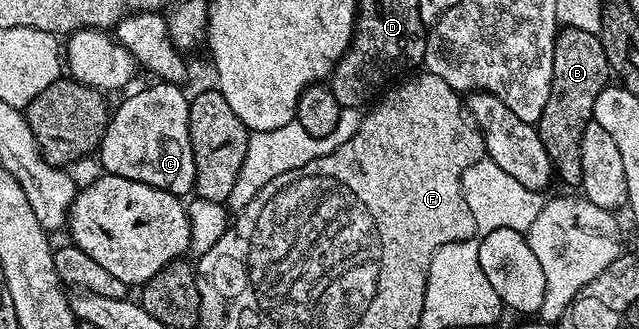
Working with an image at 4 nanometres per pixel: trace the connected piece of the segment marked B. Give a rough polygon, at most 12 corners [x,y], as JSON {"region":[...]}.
{"region":[[558,29],[539,137],[581,185],[581,134],[613,73],[596,33]]}

